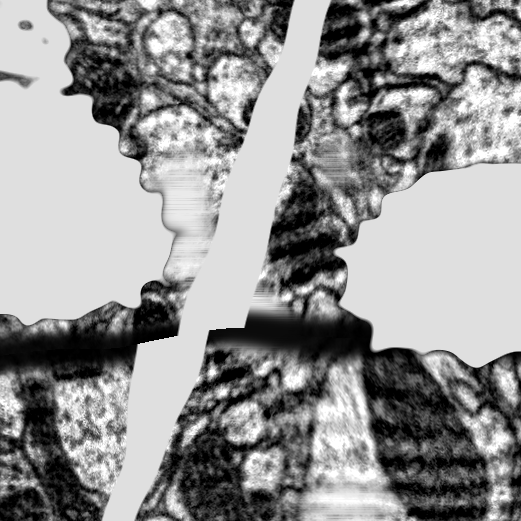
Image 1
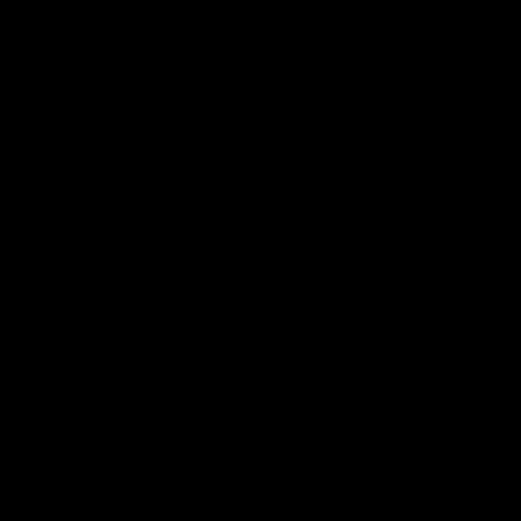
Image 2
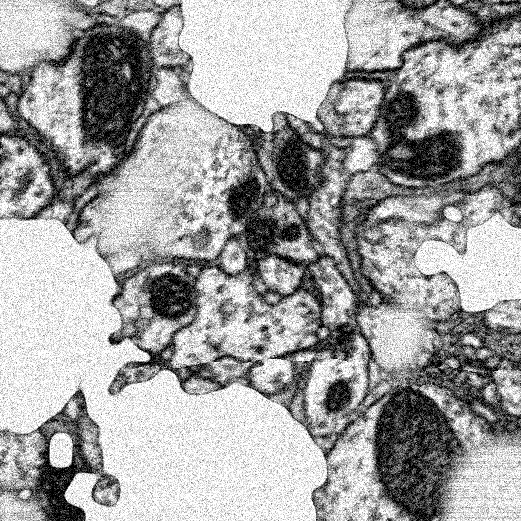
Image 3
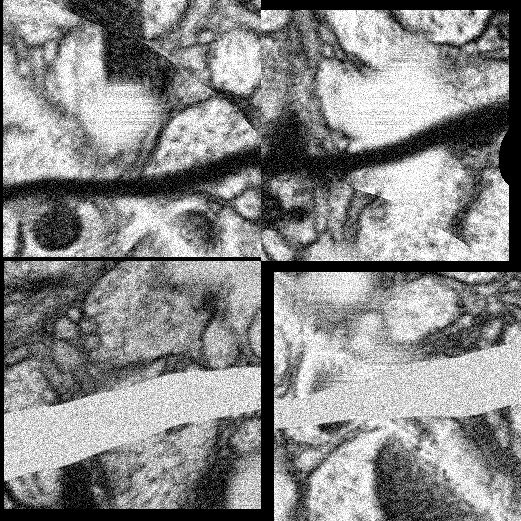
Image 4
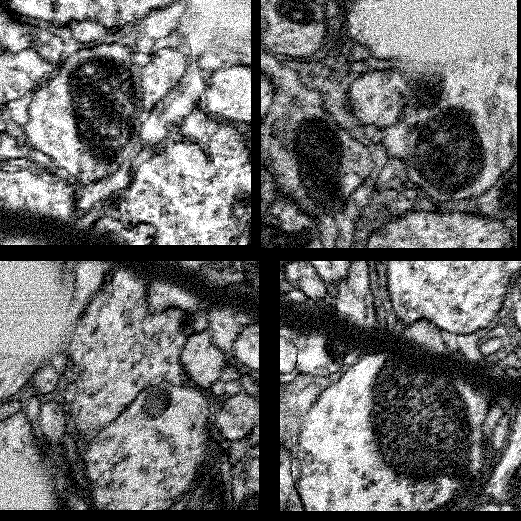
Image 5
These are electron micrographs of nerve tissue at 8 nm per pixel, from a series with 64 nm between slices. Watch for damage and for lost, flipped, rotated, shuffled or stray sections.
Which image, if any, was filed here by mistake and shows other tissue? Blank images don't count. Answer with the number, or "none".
none

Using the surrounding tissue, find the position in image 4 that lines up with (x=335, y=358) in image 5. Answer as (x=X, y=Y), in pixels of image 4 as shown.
(x=328, y=430)

